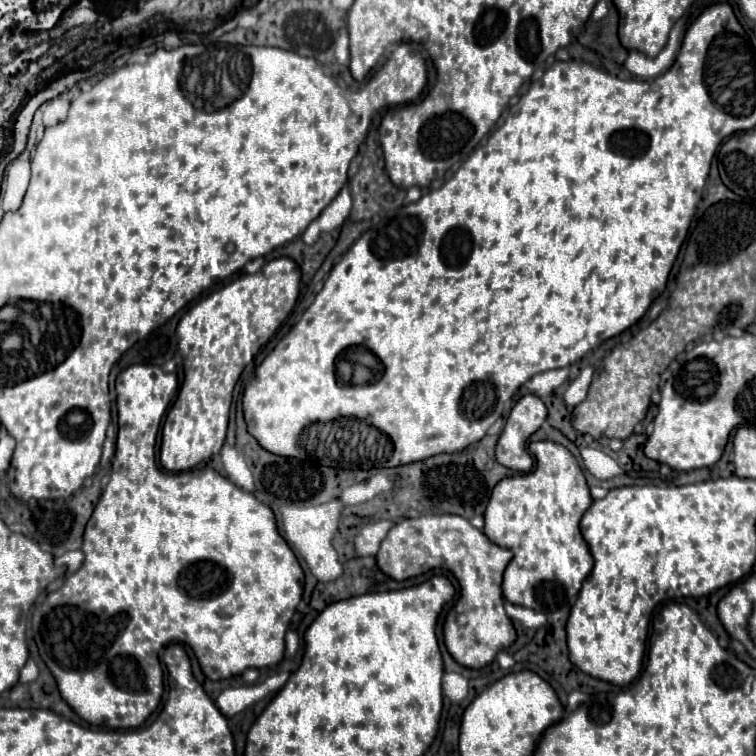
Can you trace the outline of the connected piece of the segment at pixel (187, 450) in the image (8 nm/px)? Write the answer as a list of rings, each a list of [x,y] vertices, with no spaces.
[[[276,258],[262,266],[256,274],[242,274],[228,286],[212,292],[194,304],[178,322],[178,350],[184,362],[184,384],[178,392],[176,402],[166,414],[162,428],[160,464],[170,472],[190,470],[202,460],[218,454],[228,428],[228,412],[232,404],[232,390],[244,370],[244,366],[254,360],[258,350],[276,334],[282,323],[289,317],[300,292],[300,270],[292,258]]]

